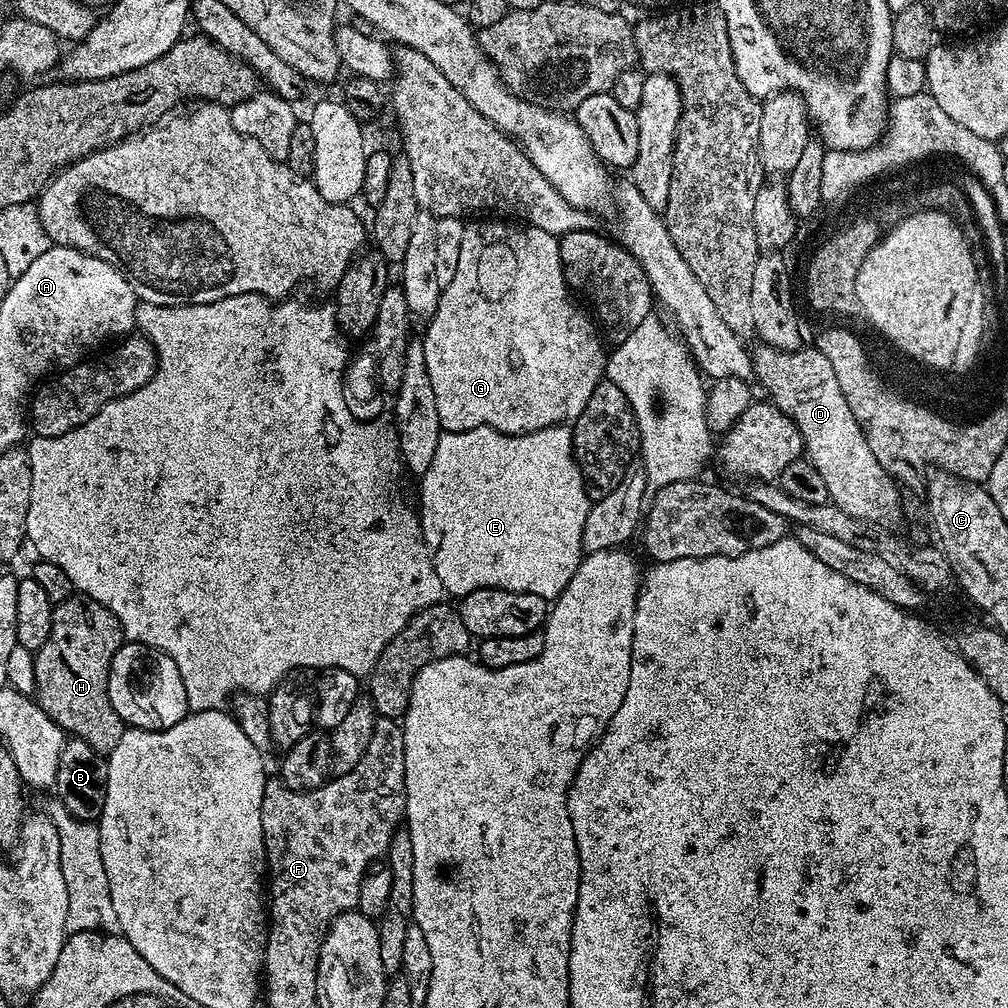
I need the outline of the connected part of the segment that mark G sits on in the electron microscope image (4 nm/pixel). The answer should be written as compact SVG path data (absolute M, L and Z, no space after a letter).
M492 218L469 223L462 234L462 250L458 250L458 270L454 270L454 282L450 282L450 286L442 289L436 312L427 324L428 329L422 333L426 370L430 374L430 386L434 386L434 402L438 405L438 418L441 429L444 430L493 428L506 436L521 436L555 424L567 425L576 421L582 410L586 410L586 402L590 402L590 394L594 394L594 386L598 386L598 382L606 376L605 341L593 317L570 295L562 270L560 241L546 230L517 226L512 222L497 222Z

